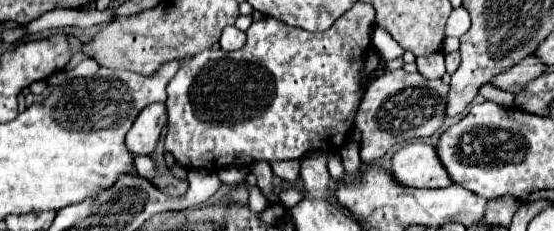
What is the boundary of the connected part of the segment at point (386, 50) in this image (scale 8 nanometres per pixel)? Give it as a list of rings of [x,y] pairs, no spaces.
[[[374,28],[372,46],[382,60],[394,60],[394,58],[400,58],[404,54],[404,50],[394,42],[394,38],[382,28]]]

